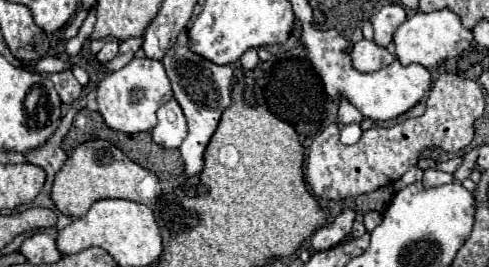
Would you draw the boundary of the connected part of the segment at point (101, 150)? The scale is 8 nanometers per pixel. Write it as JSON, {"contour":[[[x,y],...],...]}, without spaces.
{"contour":[[[101,139],[87,141],[73,151],[73,155],[55,175],[55,183],[51,191],[57,209],[73,219],[85,217],[89,207],[99,199],[129,199],[129,201],[153,205],[159,195],[161,195],[159,179],[153,171],[147,171],[141,165],[133,163],[121,149]]]}

